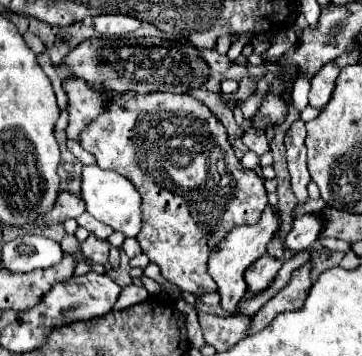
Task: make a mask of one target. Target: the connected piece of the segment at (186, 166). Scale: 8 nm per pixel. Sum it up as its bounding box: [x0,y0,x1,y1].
[79,95,267,297]

